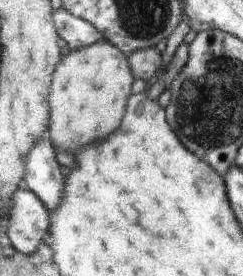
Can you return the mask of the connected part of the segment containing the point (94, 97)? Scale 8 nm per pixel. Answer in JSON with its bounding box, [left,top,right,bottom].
[48,41,133,152]

